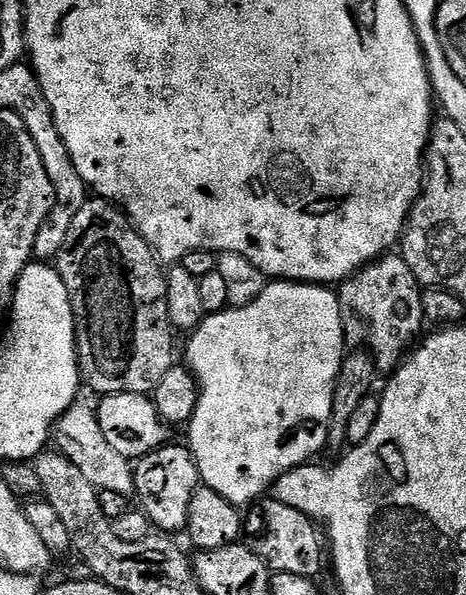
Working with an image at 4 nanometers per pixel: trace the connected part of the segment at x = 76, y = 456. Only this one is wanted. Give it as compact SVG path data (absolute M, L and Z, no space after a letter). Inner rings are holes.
M77 400L72 407L56 421L54 427L54 446L59 453L64 454L78 464L82 476L90 480L90 484L97 491L122 492L131 495L134 490L134 466L126 457L119 454L116 449L110 448L102 426L98 424L96 406L93 403ZM56 442L56 446L55 446Z

